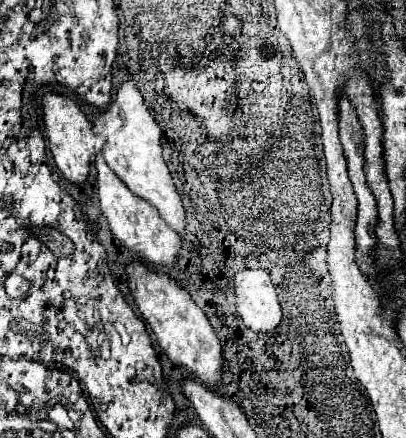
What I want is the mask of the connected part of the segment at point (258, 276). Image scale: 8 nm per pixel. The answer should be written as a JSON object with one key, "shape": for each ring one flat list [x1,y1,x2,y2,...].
{"shape":[[242,270,236,274,236,302,244,324,254,332,274,330,282,320,278,294,266,270]]}

